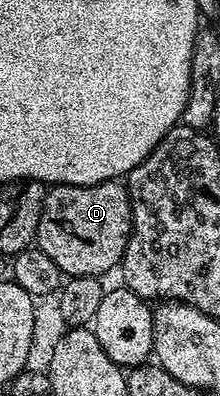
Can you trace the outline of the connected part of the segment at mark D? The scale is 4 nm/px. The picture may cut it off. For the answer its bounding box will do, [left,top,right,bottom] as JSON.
[35,180,132,277]

